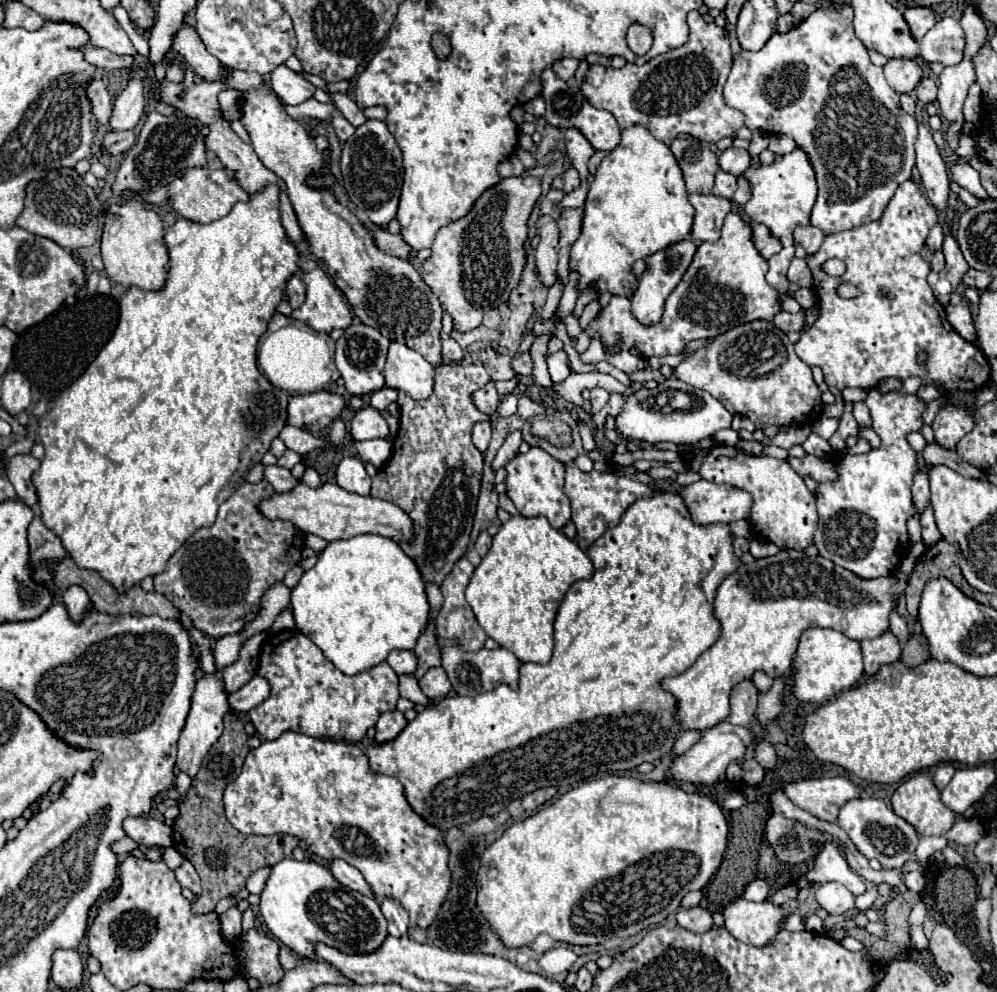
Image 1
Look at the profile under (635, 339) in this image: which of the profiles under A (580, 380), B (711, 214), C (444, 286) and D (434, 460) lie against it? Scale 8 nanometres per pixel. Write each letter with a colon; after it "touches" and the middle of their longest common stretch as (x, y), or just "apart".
A: apart
B: touches (720, 230)
C: apart
D: apart

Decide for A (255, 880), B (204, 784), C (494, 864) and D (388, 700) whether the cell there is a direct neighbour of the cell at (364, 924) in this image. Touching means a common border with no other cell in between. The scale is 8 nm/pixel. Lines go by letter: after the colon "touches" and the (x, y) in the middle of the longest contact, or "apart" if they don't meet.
A: touches (265, 880)
B: touches (280, 860)
C: apart
D: apart

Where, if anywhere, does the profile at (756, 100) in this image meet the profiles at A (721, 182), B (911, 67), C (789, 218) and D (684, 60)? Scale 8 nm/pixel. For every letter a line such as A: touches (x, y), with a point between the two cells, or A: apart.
A: apart
B: touches (888, 83)
C: touches (815, 180)
D: touches (724, 99)

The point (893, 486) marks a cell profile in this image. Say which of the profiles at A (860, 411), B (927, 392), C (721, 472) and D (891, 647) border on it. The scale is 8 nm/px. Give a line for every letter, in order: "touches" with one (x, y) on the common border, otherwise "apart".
A: touches (869, 411)
B: touches (921, 399)
C: touches (817, 518)
D: apart

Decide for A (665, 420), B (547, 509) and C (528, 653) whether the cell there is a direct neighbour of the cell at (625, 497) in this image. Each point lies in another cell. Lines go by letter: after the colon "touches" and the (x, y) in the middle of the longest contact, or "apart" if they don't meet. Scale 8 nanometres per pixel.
A: apart
B: touches (566, 494)
C: touches (578, 546)

